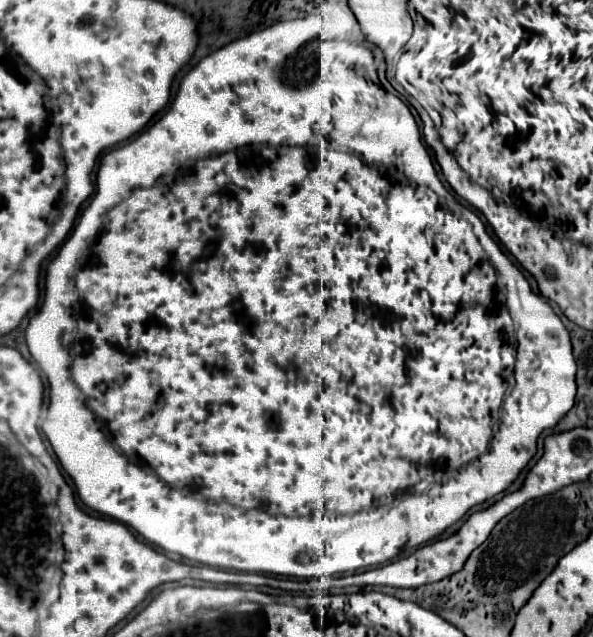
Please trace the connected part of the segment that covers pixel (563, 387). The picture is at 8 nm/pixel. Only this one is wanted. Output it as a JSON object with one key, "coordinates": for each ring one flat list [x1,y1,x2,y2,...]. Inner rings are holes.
{"coordinates":[[303,17,303,19,295,19,295,21,281,21,281,23,275,23,275,25,271,25,271,27,267,27,267,29,263,29,263,31,257,31,257,33,253,33,253,35,249,35,249,37,243,37,243,39,239,39,239,41,231,41,231,43,229,43,229,45,225,45,225,47,221,47,221,49,217,49,217,51,213,51,213,53,211,53,211,55,207,55,207,57,205,57,205,59,201,59,201,61,199,61,199,63,197,63,197,65,195,65,195,67,193,67,193,69,191,69,191,71,189,71,189,73,187,73,187,75,185,75,185,77,183,77,183,81,181,81,181,85,179,85,179,91,177,91,177,95,175,95,175,99,173,99,173,103,171,103,171,105,169,105,169,107,167,107,167,111,165,111,165,115,163,115,163,117,161,117,161,119,157,119,157,121,155,121,155,123,153,123,153,125,151,125,151,127,147,127,147,129,145,129,145,131,143,131,143,133,141,133,141,135,139,135,139,137,137,137,137,139,133,139,133,141,129,141,129,143,125,143,125,145,121,145,121,147,115,147,115,149,113,149,113,151,109,151,109,153,107,153,107,155,103,155,103,159,101,159,101,165,99,165,99,171,97,171,97,193,95,193,95,195,93,195,93,197,91,197,91,201,89,201,89,205,87,205,87,207,85,207,85,211,83,211,83,213,81,213,81,217,79,217,79,223,77,223,77,227,75,227,75,229,73,229,73,231,71,231,71,235,69,235,69,237,67,237,67,239,65,239,65,243,63,243,63,245,61,245,61,247,59,247,59,251,57,251,57,255,55,255,55,257,53,257,53,259,51,259,51,263,49,263,49,265,47,265,47,275,45,275,45,297,43,297,43,305,41,305,41,309,37,309,37,313,35,313,35,315,33,315,33,317,31,317,31,319,29,319,29,327,27,327,27,331,25,331,25,341,27,341,27,347,29,347,29,353,31,353,31,357,33,357,33,359,35,359,35,361,37,361,37,365,39,365,39,369,41,369,41,371,43,371,43,373,45,373,45,375,47,375,47,381,49,381,49,397,51,397,51,403,49,403,49,407,51,407,51,417,49,417,49,413,47,413,47,419,45,419,45,423,43,423,43,433,45,433,45,437,47,437,47,439,49,439,49,443,51,443,51,447,53,447,53,451,55,451,55,455,57,455,57,459,59,459,59,463,61,463,61,465,63,465,63,469,64,469,64,470,65,470,65,471,67,471,67,473,69,473,69,477,71,477,71,479,73,479,73,483,75,483,75,489,77,489,77,495,79,495,79,499,81,499,81,501,83,501,83,503,85,503,85,505,87,505,87,507,89,507,89,509,93,509,93,511,97,511,97,513,101,513,101,515,107,515,107,517,111,517,111,519,115,519,115,521,119,521,119,523,123,523,123,525,127,525,127,527,129,527,129,529,133,529,133,531,137,531,137,533,139,533,139,535,143,535,143,537,145,537,145,539,147,539,147,541,149,541,149,543,153,543,153,545,157,545,157,547,161,547,161,549,165,549,165,551,171,551,171,553,177,553,177,555,181,555,181,557,185,557,185,559,191,559,191,561,197,561,197,563,201,563,201,565,209,565,209,567,221,567,221,569,233,569,233,571,251,571,251,573,253,573,253,571,255,571,255,573,271,573,271,575,285,575,285,577,303,577,303,579,311,579,311,577,319,577,319,579,323,579,323,577,331,577,331,576,335,576,335,577,336,577,336,576,340,576,340,575,346,575,346,574,354,574,354,573,357,573,357,572,360,572,360,571,366,571,366,570,368,570,368,569,371,569,371,568,374,568,374,567,375,567,375,565,383,565,383,563,387,563,387,561,391,561,391,559,395,559,395,557,397,557,397,555,399,555,399,553,401,553,401,551,403,551,403,549,405,549,405,547,419,547,419,545,423,545,423,543,427,543,427,541,431,541,431,539,433,539,433,537,435,537,435,535,439,535,439,533,441,533,441,531,445,531,445,529,447,529,447,527,449,527,449,525,453,525,453,523,455,523,455,521,459,521,459,519,461,519,461,517,463,517,463,515,465,515,465,513,467,513,467,511,469,511,469,509,471,509,471,507,475,507,475,505,479,505,479,503,483,503,483,501,487,501,487,499,491,499,491,497,495,497,495,495,499,495,499,493,501,493,501,491,505,491,505,489,507,489,507,487,509,487,509,485,511,485,511,483,513,483,513,481,515,481,515,479,517,479,517,475,519,475,519,473,521,473,521,469,523,469,523,467,525,467,525,465,527,465,527,463,529,463,529,459,531,459,531,457,533,457,533,455,535,455,535,451,537,451,537,437,539,437,539,433,541,433,541,431,543,431,543,429,547,429,547,427,553,427,553,425,557,425,557,421,559,421,559,419,561,419,561,417,563,417,563,415,565,415,565,413,567,413,567,411,569,411,569,409,571,409,571,403,573,403,573,399,575,399,575,389,577,389,577,387,575,387,575,361,573,361,573,353,571,353,571,341,569,341,569,333,567,333,567,329,565,329,565,327,563,327,563,323,561,323,561,319,559,319,559,317,557,317,557,313,555,313,555,311,553,311,553,309,551,309,551,305,549,305,549,303,547,303,547,301,545,301,545,299,543,299,543,297,539,297,539,295,535,295,535,293,533,293,533,291,531,291,531,287,529,287,529,283,527,283,527,279,525,279,525,277,523,277,523,273,521,273,521,271,519,271,519,269,517,269,517,267,515,267,515,265,513,265,513,261,511,261,511,259,509,259,509,257,507,257,507,255,505,255,505,253,503,253,503,251,501,251,501,247,499,247,499,243,497,243,497,241,495,241,495,239,493,239,493,237,489,237,489,235,487,235,487,231,485,231,485,225,483,225,483,221,481,221,481,219,479,219,479,217,477,217,477,214,476,214,476,213,475,213,475,212,474,212,474,210,473,210,473,209,471,209,471,208,469,208,469,207,466,207,466,206,464,206,464,205,462,205,462,204,461,204,461,203,460,203,460,202,459,202,459,201,457,201,457,199,455,199,455,197,453,197,453,195,451,195,451,193,449,193,449,191,447,191,447,189,445,189,445,185,443,185,443,183,441,183,441,179,439,179,439,177,437,177,437,171,435,171,435,167,433,167,433,161,431,161,431,155,429,155,429,151,427,151,427,147,425,147,425,143,423,143,423,139,421,139,421,131,419,131,419,127,417,127,417,123,415,123,415,117,413,117,413,115,411,115,411,111,409,111,409,107,407,107,407,105,405,105,405,103,403,103,403,101,401,101,401,99,399,99,399,97,395,97,395,95,391,95,391,93,389,93,389,91,385,91,385,89,383,89,383,85,381,85,381,81,379,81,379,77,377,77,377,71,375,71,375,63,373,63,373,55,371,55,371,51,369,51,369,49,367,49,367,47,363,47,363,45,357,45,357,43,351,43,351,41,347,41,347,39,327,39,327,41,313,41,313,39,311,39,311,37,309,37,309,33,307,33,307,17],[321,141,327,141,327,143,331,143,331,145,339,145,339,147,347,147,347,149,341,149,341,148,332,148,332,147,331,147,331,145,319,145,319,143,321,143],[109,203,119,203,119,205,115,205,115,207,113,207,113,209,111,209,111,211,109,211],[95,237,97,237,97,241,95,241,95,243,93,243,93,245,91,245,91,247,89,247,89,249,87,249,87,251,83,251,83,255,81,255,81,259,79,259,79,262,78,262,78,264,79,264,79,269,77,269,77,271,76,271,76,274,75,274,75,263,77,263,77,251,79,251,79,247,81,247,81,245,87,245,87,243,89,243,89,241,93,241,93,239,95,239],[457,277,459,277,459,281,461,281,461,283,459,283,459,289,455,289,455,285,453,285,453,283,455,283,455,279,457,279],[77,296,78,296,78,301,77,301,77,302,76,302,76,304,75,304,75,306,74,306,74,308,76,308,76,307,78,307,78,306,81,306,81,305,82,305,82,307,85,307,85,309,83,309,83,311,85,311,85,317,83,317,83,321,81,321,81,323,79,323,79,341,81,341,81,349,83,349,83,351,81,351,81,353,79,353,79,355,77,355,77,357,75,357,75,355,73,355,73,351,71,351,71,347,73,347,73,349,74,349,74,346,75,346,75,344,73,344,73,341,75,341,75,339,77,339,77,331,75,331,75,323,73,323,73,313,72,313,72,315,71,315,71,307,73,307,73,301,75,301,75,299,77,299],[181,355,193,355,193,357,185,357,185,365,191,365,191,363,193,363,193,365,199,365,199,367,197,367,197,369,199,369,199,371,181,371],[511,373,513,373,513,375,515,375,515,387,513,387,513,391,511,391,511,393,509,393,509,395,505,395,505,391,507,391,507,385,509,385,509,383,507,383,507,377,509,377,509,375,511,375],[87,407,89,407,89,409,91,409,91,411,93,411,93,413,95,413,95,415,97,415,97,419,99,419,99,421,101,421,101,423,105,423,105,427,107,427,107,429,109,429,109,433,111,433,111,441,113,441,113,443,115,443,115,445,117,445,117,447,119,447,119,451,121,451,121,453,119,453,119,451,117,451,117,449,115,449,115,446,114,446,114,445,113,445,113,443,112,443,112,442,111,442,111,441,110,441,110,440,109,440,109,438,108,438,108,437,107,437,107,436,106,436,106,435,103,435,103,431,101,431,101,429,99,429,99,423,97,423,97,421,95,421,95,415,93,415,93,413,91,413,91,411,89,411,89,409,87,409]]}

